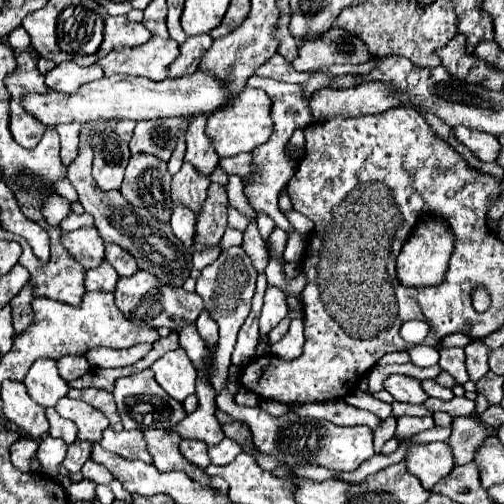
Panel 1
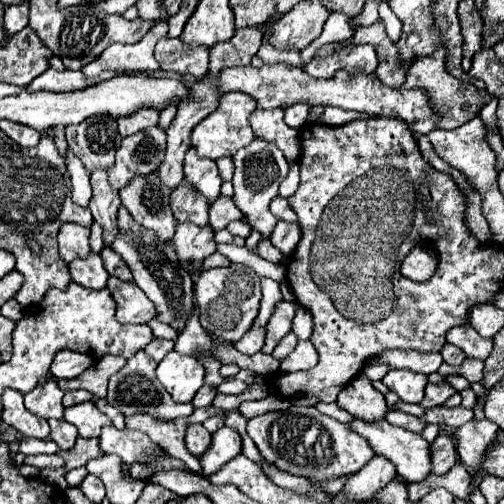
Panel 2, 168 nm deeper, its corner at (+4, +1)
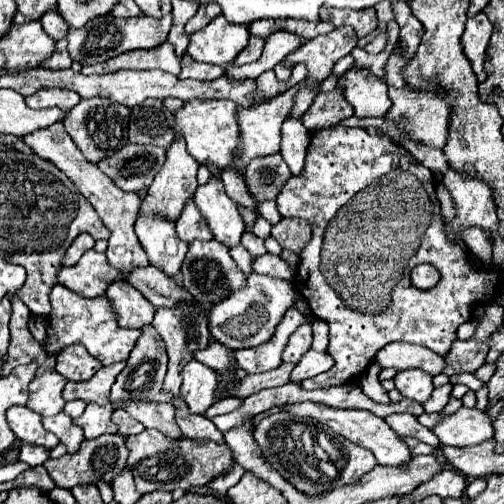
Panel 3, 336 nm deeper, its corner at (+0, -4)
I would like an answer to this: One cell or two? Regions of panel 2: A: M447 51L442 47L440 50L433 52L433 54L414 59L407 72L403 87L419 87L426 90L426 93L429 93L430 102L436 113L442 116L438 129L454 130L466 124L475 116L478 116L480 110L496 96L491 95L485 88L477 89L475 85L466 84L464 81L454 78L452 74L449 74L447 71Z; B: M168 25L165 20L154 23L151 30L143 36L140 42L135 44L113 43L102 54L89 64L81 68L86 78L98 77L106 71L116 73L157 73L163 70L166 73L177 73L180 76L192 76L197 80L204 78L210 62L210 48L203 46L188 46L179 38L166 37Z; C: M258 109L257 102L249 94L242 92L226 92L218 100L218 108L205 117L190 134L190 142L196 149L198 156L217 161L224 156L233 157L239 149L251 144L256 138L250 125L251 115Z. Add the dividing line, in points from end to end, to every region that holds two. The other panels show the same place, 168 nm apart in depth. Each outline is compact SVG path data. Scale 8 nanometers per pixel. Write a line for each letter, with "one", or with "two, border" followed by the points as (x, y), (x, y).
A: one
B: two, border (166, 37), (163, 37), (153, 48), (154, 58), (160, 68)
C: one

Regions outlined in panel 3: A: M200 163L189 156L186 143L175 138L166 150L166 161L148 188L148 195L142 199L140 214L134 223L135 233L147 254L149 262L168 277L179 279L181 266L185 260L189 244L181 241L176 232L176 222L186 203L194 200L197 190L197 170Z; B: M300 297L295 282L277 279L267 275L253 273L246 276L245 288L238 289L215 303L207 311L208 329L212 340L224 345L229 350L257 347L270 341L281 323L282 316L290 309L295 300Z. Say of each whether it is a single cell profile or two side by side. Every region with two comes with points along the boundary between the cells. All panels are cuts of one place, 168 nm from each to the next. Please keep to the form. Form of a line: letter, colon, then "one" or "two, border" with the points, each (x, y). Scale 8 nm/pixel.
A: two, border (140, 214), (159, 215), (162, 218), (171, 220), (175, 224)
B: one

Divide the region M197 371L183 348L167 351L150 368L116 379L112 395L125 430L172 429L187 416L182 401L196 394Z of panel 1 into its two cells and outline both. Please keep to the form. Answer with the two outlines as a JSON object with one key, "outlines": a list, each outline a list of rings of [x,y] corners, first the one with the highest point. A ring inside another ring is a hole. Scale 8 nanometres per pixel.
{"outlines":[[[[183,348],[167,351],[167,353],[159,357],[150,368],[153,370],[157,383],[159,383],[162,389],[166,391],[166,394],[173,397],[173,399],[182,402],[188,395],[196,394],[198,373]]],[[[151,368],[116,379],[112,395],[125,430],[172,429],[187,416],[182,402],[166,394],[166,391],[157,383]]]]}

